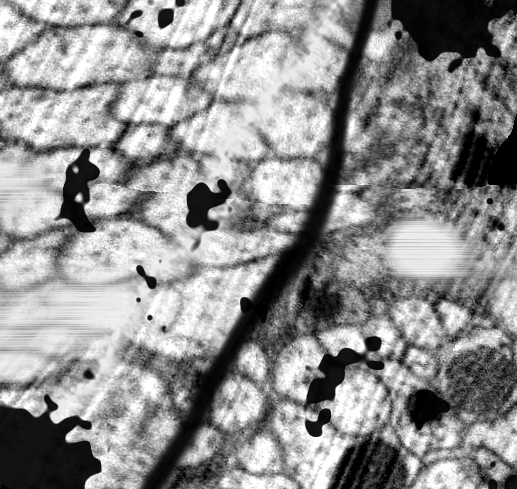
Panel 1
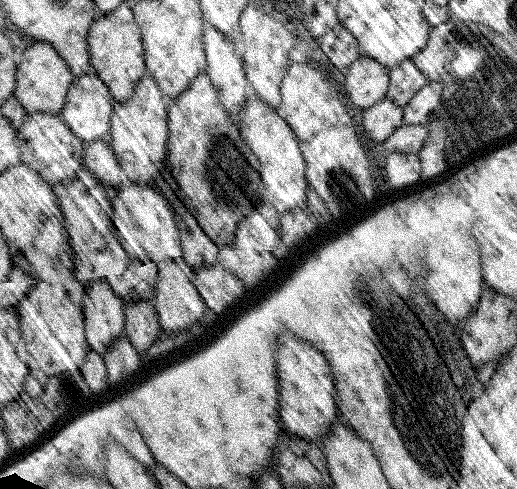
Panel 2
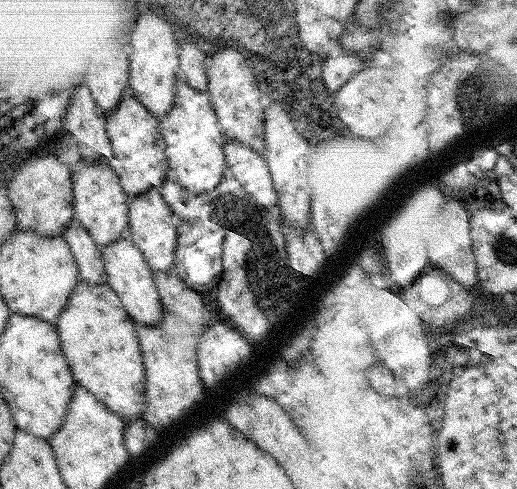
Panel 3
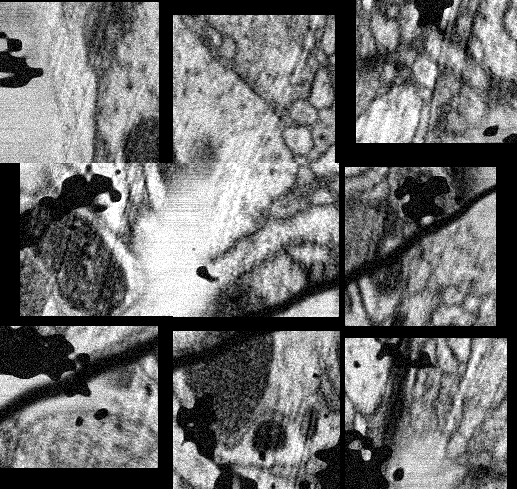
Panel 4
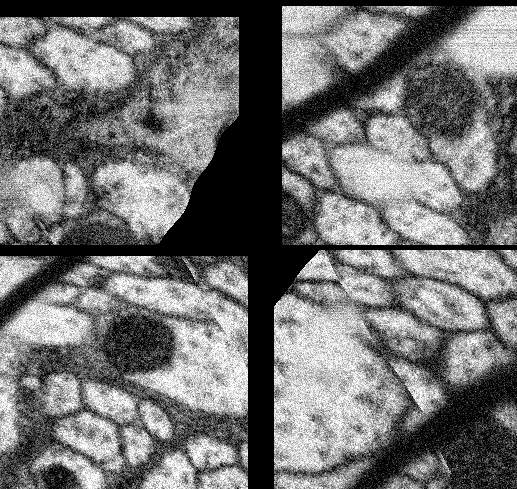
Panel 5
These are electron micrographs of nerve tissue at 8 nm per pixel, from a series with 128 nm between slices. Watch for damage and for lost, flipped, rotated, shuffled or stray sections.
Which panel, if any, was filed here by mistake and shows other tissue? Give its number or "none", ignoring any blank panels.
4

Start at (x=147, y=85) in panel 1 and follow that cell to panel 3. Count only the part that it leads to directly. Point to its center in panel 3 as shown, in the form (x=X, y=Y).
(x=131, y=278)

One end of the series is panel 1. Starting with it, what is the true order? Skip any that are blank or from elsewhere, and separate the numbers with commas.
1, 5, 3, 2

